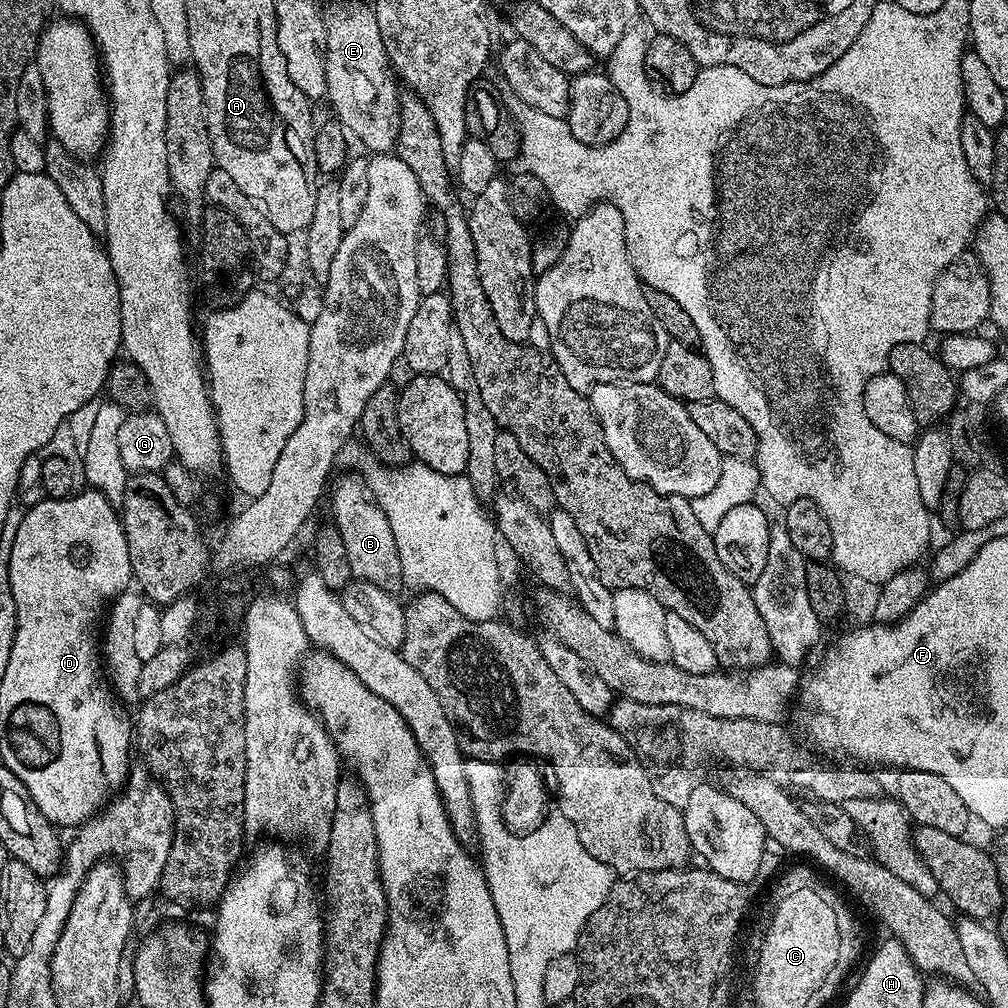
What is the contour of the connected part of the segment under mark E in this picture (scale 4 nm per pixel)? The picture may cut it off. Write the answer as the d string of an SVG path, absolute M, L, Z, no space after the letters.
M371 7L361 12L355 12L352 8L336 8L327 14L324 61L328 91L326 100L332 103L331 115L353 141L361 140L369 148L369 153L391 153L400 133L398 117L402 102L396 94L397 81L388 63L382 30L378 30L378 18Z

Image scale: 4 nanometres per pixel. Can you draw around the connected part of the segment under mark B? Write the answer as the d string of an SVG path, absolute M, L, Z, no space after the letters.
M355 475L344 476L331 489L332 516L334 526L342 534L342 542L346 545L346 555L350 562L353 577L358 580L372 582L381 590L393 594L399 593L399 588L405 587L402 574L402 558L398 558L398 546L394 542L394 532L386 514L377 507L370 493L364 486L363 479Z

